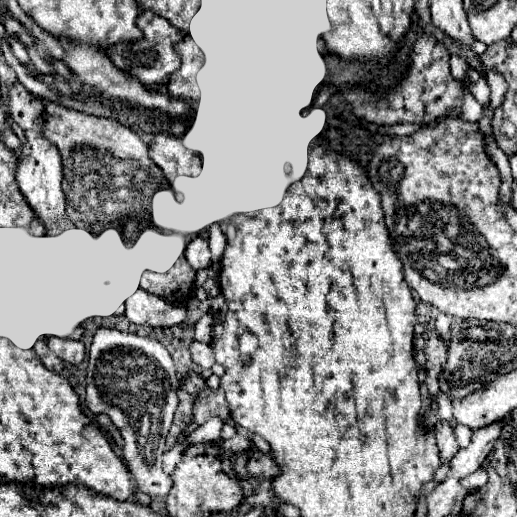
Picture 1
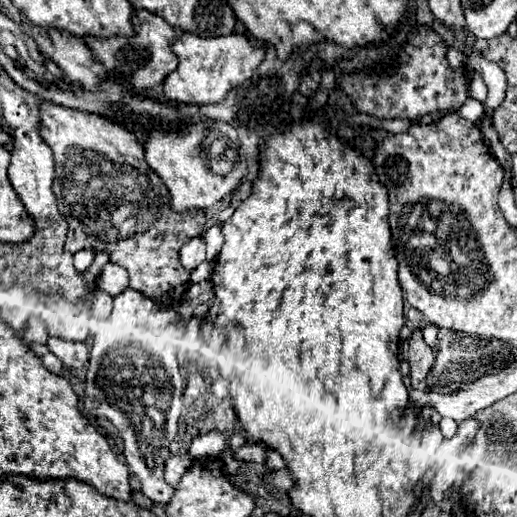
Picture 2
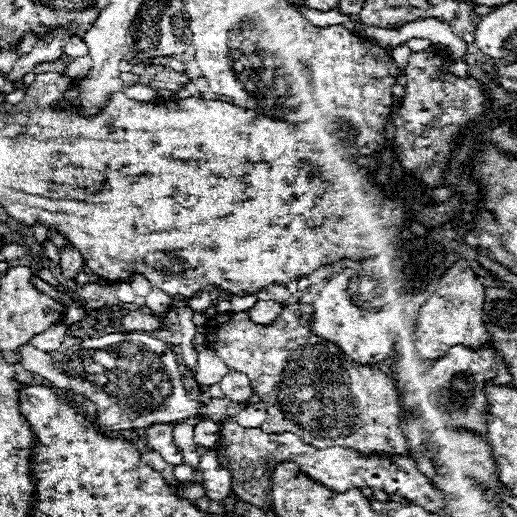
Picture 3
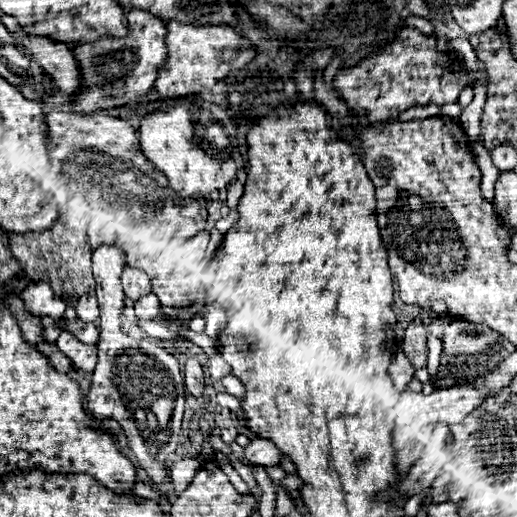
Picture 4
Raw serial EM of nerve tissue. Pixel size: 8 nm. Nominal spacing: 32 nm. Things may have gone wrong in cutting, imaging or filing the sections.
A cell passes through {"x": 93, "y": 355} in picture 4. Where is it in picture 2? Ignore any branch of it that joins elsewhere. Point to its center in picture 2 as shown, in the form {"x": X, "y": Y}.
{"x": 74, "y": 355}

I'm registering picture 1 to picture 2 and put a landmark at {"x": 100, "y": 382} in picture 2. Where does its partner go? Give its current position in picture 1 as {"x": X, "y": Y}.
{"x": 99, "y": 380}

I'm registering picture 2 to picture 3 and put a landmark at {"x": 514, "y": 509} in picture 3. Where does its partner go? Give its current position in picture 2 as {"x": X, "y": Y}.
{"x": 4, "y": 4}

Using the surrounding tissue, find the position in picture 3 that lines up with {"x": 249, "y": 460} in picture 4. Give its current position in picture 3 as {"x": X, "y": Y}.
{"x": 61, "y": 271}

